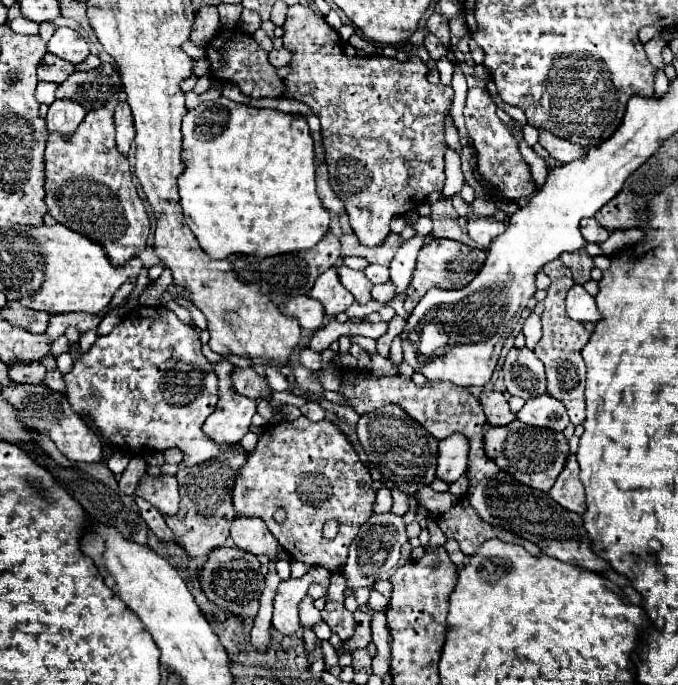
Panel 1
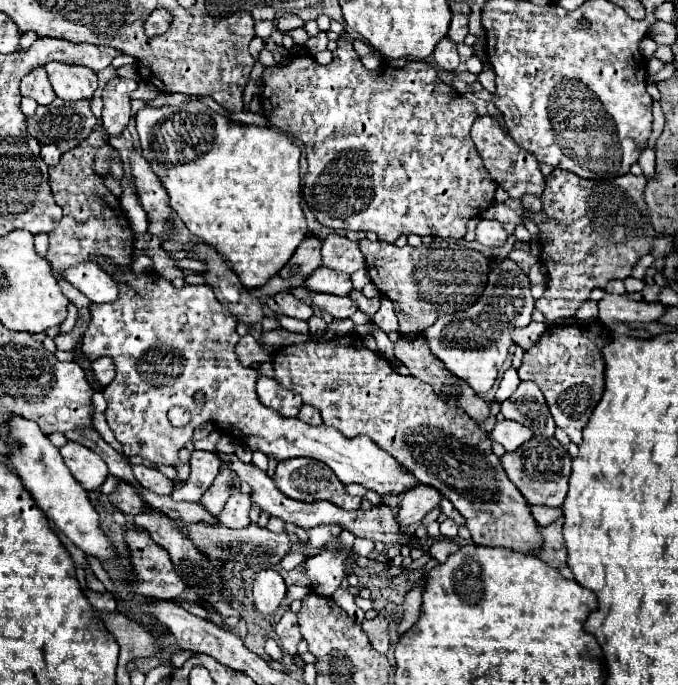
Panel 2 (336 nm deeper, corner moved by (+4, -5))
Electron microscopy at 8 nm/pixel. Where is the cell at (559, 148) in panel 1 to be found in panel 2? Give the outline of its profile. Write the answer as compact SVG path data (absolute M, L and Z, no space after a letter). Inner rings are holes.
M554 168L552 174L546 176L546 188L542 192L542 208L548 214L550 222L540 226L540 242L542 242L542 264L548 272L548 286L544 296L536 302L536 308L544 314L548 322L556 322L560 318L570 318L578 312L578 308L590 298L592 288L604 288L608 280L624 280L630 276L630 268L636 260L650 250L650 242L656 236L650 226L648 210L642 198L642 190L646 186L644 176L624 174L612 180L586 180L572 172Z

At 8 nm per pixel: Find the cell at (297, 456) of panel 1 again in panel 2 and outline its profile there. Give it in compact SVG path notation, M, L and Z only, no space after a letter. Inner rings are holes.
M288 458L278 462L276 472L274 472L274 484L278 486L280 492L286 496L300 500L300 502L312 502L312 500L330 500L338 504L344 510L358 510L362 498L360 496L348 496L344 492L344 484L338 480L338 476L322 462L316 462L312 458Z

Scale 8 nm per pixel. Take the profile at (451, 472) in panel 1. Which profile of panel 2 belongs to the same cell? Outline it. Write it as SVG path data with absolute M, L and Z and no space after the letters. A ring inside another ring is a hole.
M418 482L414 488L406 492L406 496L402 496L400 512L398 512L400 526L412 526L420 522L432 508L440 504L440 500L442 500L442 494L438 494L438 490Z

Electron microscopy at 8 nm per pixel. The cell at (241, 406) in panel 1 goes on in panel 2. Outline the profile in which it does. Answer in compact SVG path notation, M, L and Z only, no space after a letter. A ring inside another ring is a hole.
M192 450L190 478L180 490L174 490L172 498L176 502L200 502L200 496L214 482L216 474L220 470L220 464L222 462L220 462L216 450L212 450L212 452L208 452L208 450Z

